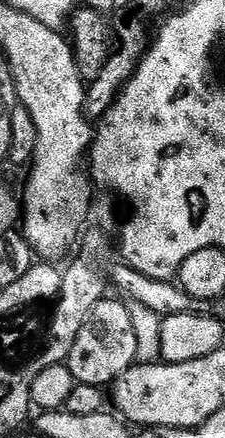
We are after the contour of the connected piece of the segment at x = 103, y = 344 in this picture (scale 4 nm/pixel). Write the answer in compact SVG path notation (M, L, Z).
M106 296L87 316L87 324L75 336L75 345L71 347L67 363L73 381L76 384L91 384L102 388L112 387L127 368L137 362L134 321L131 318L130 307L120 297Z

